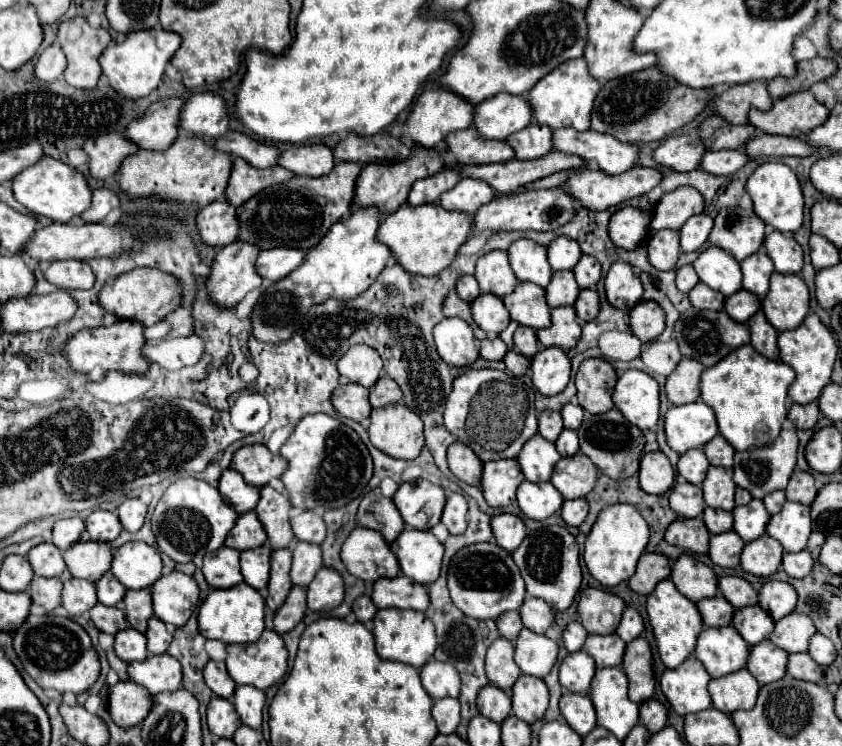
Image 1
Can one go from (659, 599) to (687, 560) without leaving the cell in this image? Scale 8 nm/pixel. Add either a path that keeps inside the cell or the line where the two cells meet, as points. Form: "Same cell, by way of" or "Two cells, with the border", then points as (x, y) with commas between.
Two cells, with the border (670, 579), (675, 584), (675, 587), (677, 587), (677, 589), (683, 595), (686, 595), (689, 599), (691, 599), (691, 601), (694, 601), (697, 604)

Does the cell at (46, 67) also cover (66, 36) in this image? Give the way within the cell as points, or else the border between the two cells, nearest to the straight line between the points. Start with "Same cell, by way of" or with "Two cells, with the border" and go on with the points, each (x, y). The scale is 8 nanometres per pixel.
Two cells, with the border (56, 44), (60, 45), (60, 48), (63, 50), (63, 53), (66, 55), (67, 58), (67, 66), (63, 77)

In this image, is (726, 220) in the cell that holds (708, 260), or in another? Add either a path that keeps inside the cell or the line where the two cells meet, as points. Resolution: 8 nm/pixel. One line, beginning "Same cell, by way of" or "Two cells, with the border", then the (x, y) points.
Two cells, with the border (709, 245), (717, 246), (721, 249), (724, 249), (727, 253), (730, 253), (733, 257), (735, 257), (737, 261), (740, 262)

